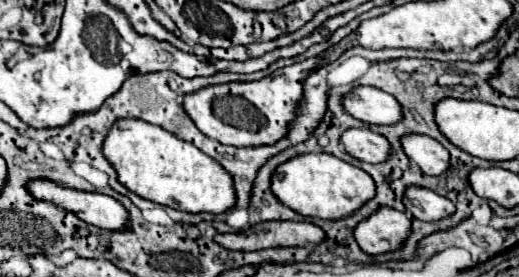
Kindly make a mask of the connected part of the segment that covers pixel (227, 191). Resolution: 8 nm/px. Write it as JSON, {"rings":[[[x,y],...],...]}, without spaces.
{"rings":[[[135,118],[119,120],[105,138],[103,152],[117,170],[119,182],[145,200],[191,214],[221,214],[231,210],[237,202],[233,176],[217,160],[161,126]]]}

